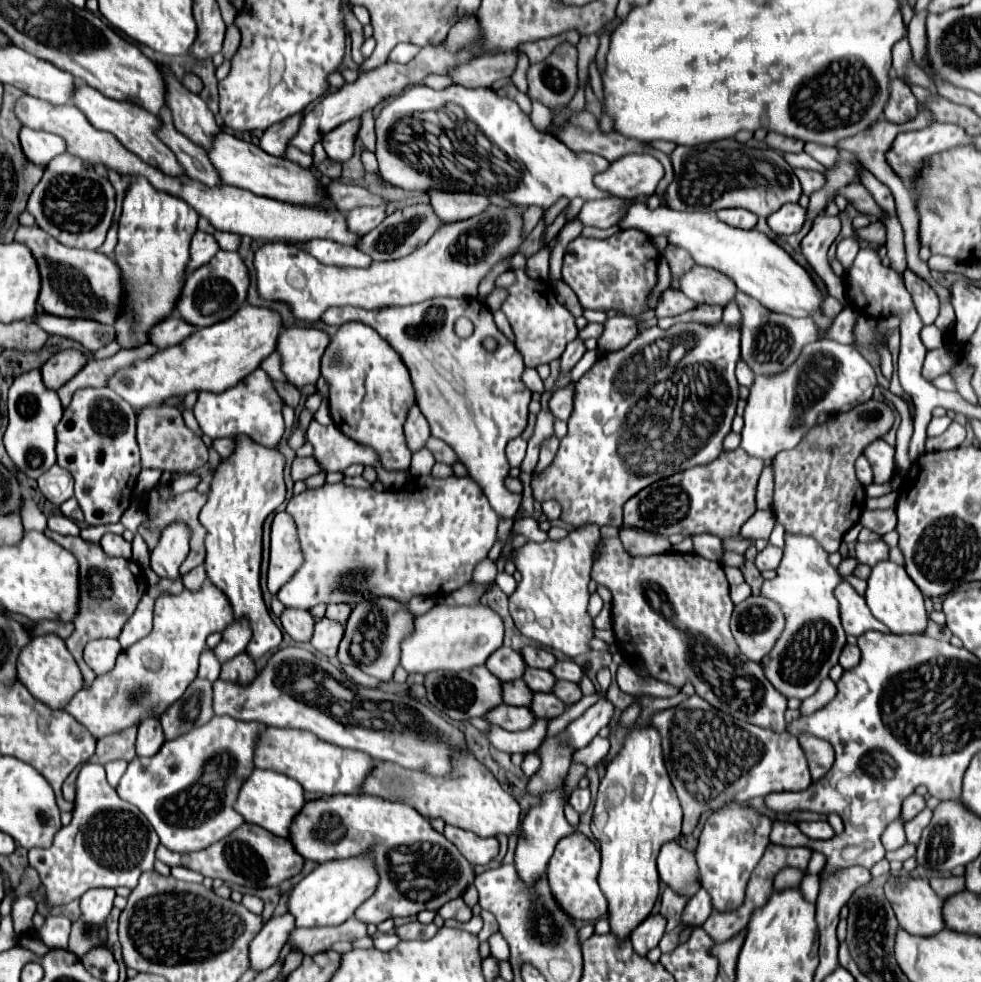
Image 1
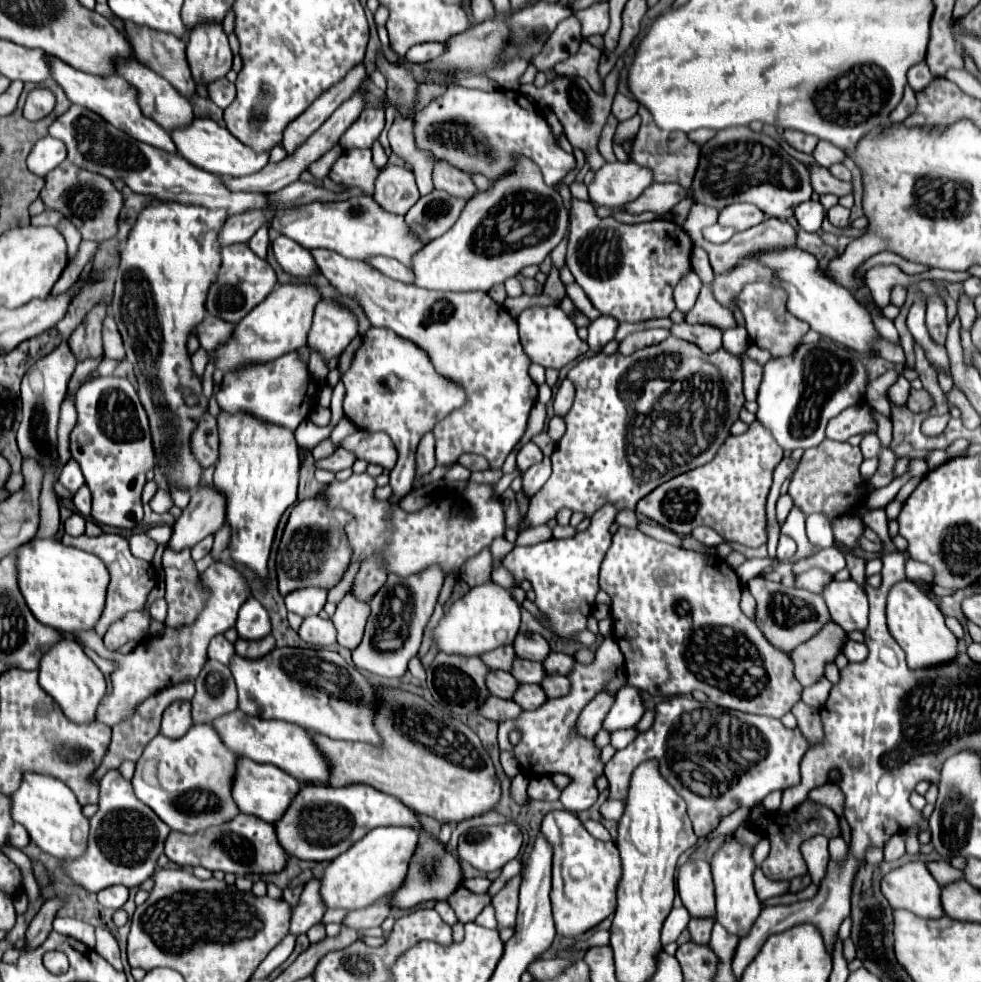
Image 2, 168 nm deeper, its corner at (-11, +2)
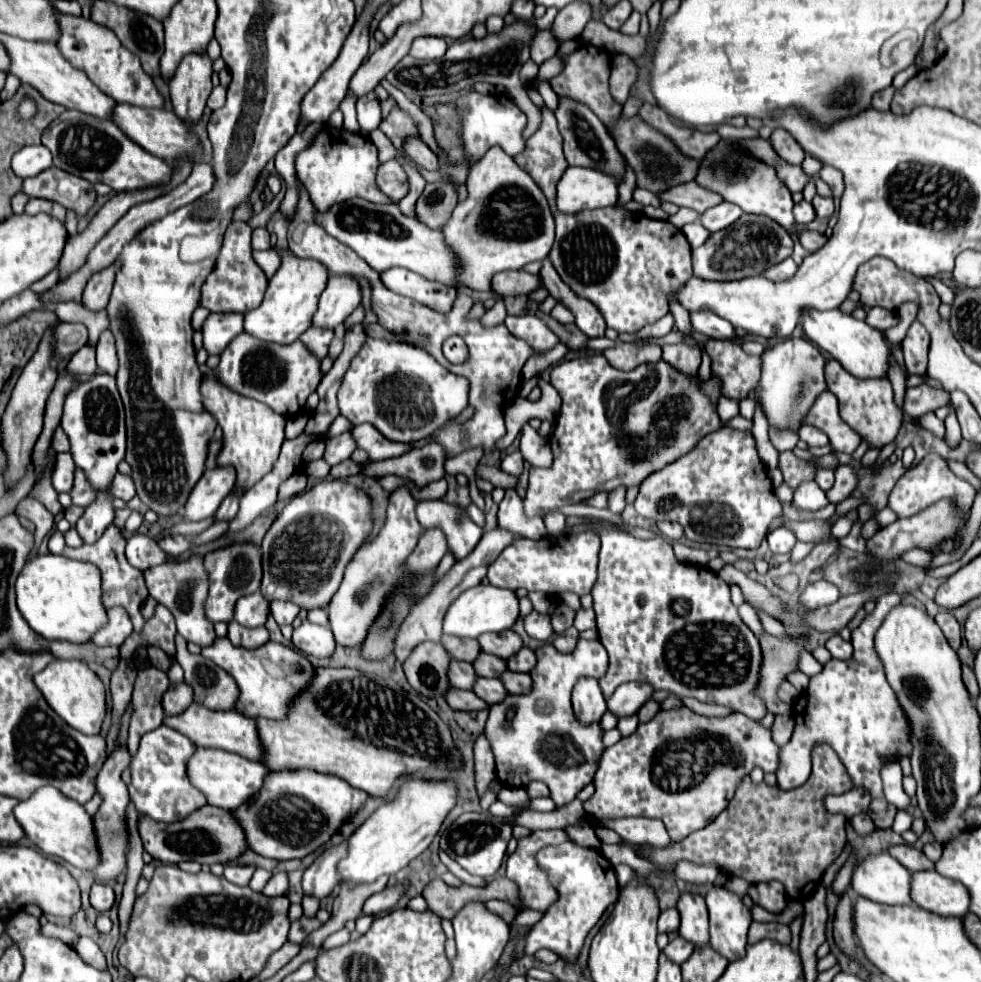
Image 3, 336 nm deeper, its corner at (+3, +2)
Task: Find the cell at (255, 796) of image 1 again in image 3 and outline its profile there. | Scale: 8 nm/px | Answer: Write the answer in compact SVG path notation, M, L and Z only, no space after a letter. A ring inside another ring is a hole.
M196 749L192 761L188 761L188 777L196 789L200 789L208 803L214 807L222 807L228 811L238 809L242 803L248 803L264 785L266 775L272 773L266 765L256 761L248 761L246 757L238 757L236 753L224 753L222 749Z

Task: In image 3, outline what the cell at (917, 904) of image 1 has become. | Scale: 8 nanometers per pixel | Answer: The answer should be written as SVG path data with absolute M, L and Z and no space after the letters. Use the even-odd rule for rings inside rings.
M890 853L870 855L852 875L852 889L870 901L882 905L912 905L912 873Z

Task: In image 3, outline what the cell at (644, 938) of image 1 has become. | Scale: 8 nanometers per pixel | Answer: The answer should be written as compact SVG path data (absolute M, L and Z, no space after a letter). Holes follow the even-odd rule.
M672 907L672 909L666 909L660 913L660 919L658 919L658 933L672 933L680 927L680 915L678 911Z

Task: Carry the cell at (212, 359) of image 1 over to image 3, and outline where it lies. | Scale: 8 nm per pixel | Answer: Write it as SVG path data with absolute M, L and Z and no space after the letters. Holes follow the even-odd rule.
M282 253L282 265L268 281L268 289L260 307L244 313L244 333L278 345L294 343L308 327L312 313L316 311L316 301L324 291L328 281L328 271L318 261L298 259L292 253Z

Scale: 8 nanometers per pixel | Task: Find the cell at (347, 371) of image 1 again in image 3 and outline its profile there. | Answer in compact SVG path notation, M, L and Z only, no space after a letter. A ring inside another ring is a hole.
M368 337L360 353L350 361L350 367L344 373L338 391L340 415L344 415L352 425L370 423L386 439L396 443L416 443L420 439L426 439L436 427L440 429L444 421L458 417L466 409L466 405L468 405L468 379L448 373L432 355L428 355L418 347L398 341L374 339L374 337Z

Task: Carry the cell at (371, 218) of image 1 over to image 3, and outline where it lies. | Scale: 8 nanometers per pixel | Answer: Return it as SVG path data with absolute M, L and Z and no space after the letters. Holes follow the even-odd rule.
M386 161L376 171L376 183L378 189L394 203L398 203L408 193L408 179L404 169L398 161Z

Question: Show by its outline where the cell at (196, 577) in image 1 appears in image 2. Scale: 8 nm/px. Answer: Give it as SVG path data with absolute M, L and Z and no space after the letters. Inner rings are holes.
M224 523L224 525L214 533L214 547L212 547L212 553L214 553L216 561L220 559L220 553L228 547L228 543L230 543L230 525Z

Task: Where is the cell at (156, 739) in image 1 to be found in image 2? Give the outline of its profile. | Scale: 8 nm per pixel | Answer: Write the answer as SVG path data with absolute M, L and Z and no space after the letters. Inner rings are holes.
M174 701L162 717L162 725L160 725L160 733L170 737L170 739L178 739L182 737L188 729L192 727L192 717L190 717L190 701Z

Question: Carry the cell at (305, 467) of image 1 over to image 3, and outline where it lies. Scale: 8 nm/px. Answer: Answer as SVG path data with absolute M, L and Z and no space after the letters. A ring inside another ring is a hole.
M348 431L348 433L342 433L342 435L326 441L324 461L326 461L330 467L334 467L334 465L350 459L350 455L352 455L354 449L356 449L356 443L352 441L350 431Z

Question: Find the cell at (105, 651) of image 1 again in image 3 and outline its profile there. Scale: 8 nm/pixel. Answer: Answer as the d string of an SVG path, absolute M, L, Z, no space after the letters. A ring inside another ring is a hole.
M108 609L108 623L96 631L92 643L98 647L104 645L122 645L124 639L132 633L132 621L124 609Z

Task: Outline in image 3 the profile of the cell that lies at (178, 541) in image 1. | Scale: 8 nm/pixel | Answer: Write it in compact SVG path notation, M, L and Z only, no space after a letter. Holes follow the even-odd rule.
M232 469L204 471L204 475L196 483L184 505L182 517L186 521L204 521L212 517L230 491L232 491Z

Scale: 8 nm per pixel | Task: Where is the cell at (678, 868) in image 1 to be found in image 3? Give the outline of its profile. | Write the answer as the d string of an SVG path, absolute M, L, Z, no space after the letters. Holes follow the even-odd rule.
M680 893L676 909L682 917L678 933L696 947L708 943L708 909L700 893Z

